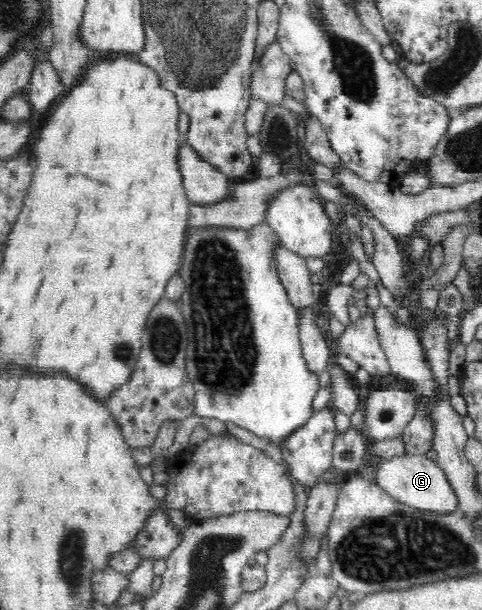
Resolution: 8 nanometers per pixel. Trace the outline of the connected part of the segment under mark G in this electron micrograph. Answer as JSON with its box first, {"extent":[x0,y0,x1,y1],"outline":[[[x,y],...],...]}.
{"extent":[365,438,456,513],"outline":[[[368,438],[366,442],[365,463],[372,467],[372,480],[375,485],[385,491],[393,500],[422,511],[440,513],[451,512],[456,509],[456,496],[445,480],[443,471],[435,461],[426,455],[416,455],[405,452],[403,455],[383,457],[373,452],[375,440]]]}

